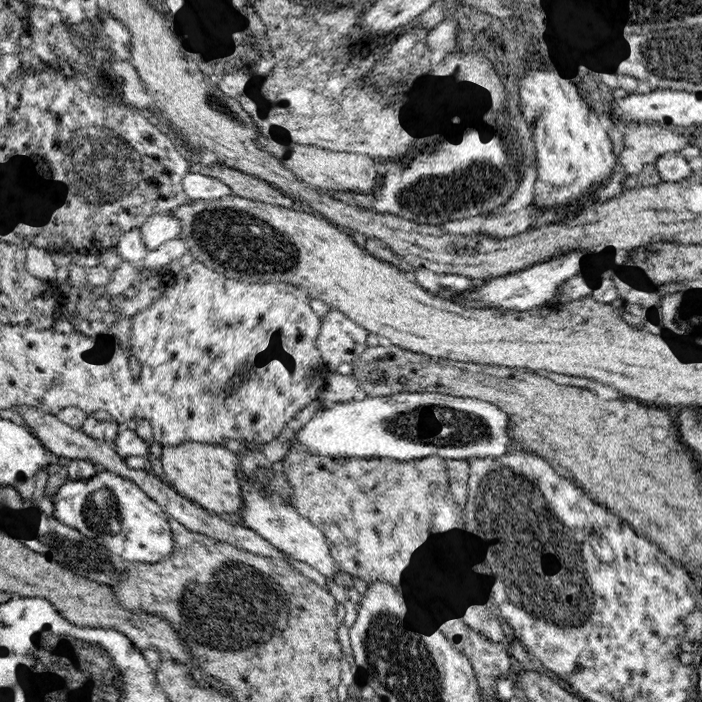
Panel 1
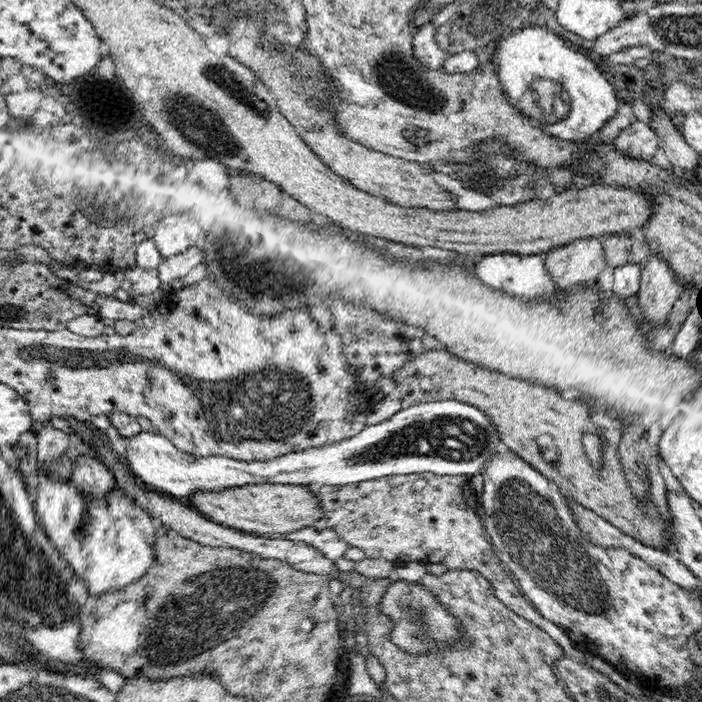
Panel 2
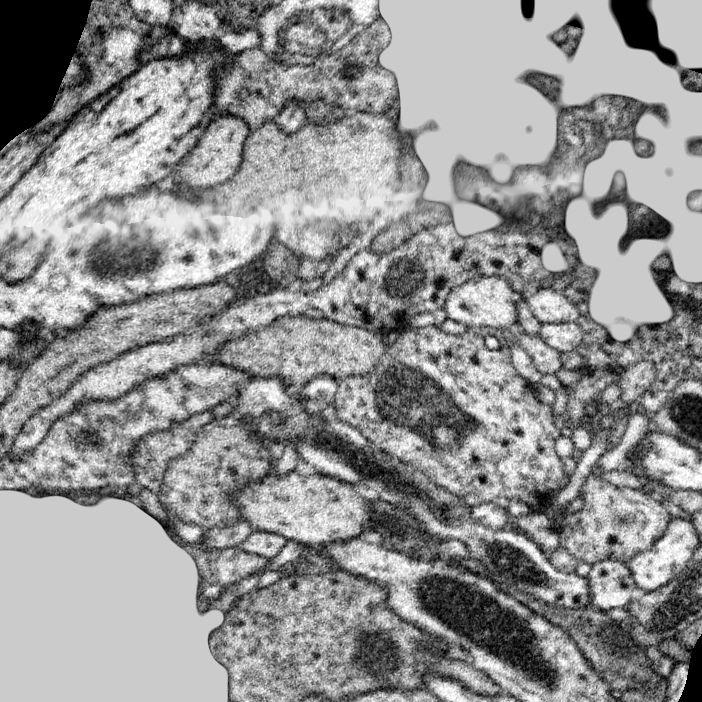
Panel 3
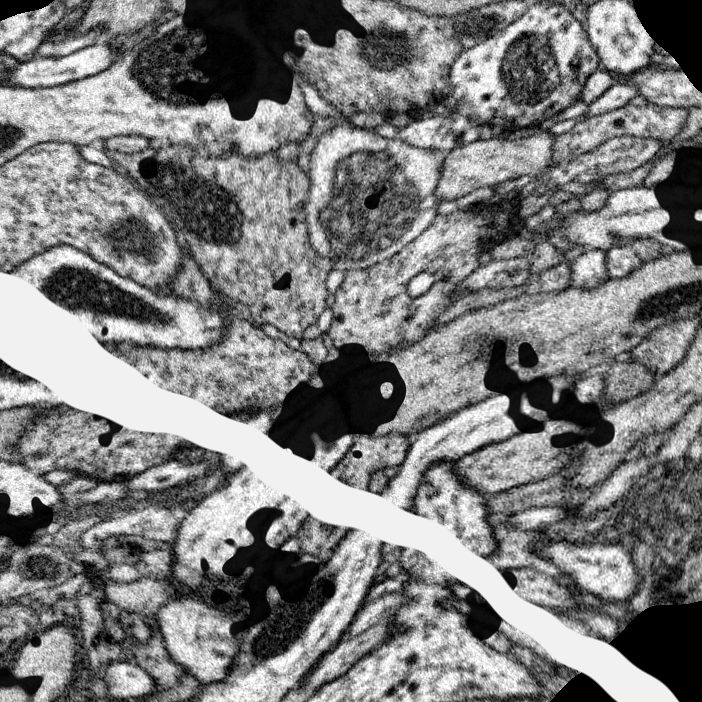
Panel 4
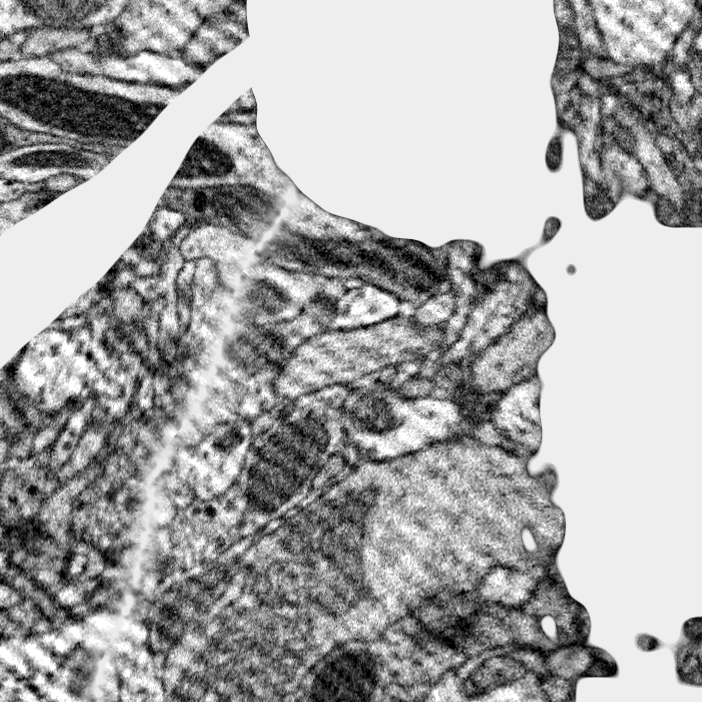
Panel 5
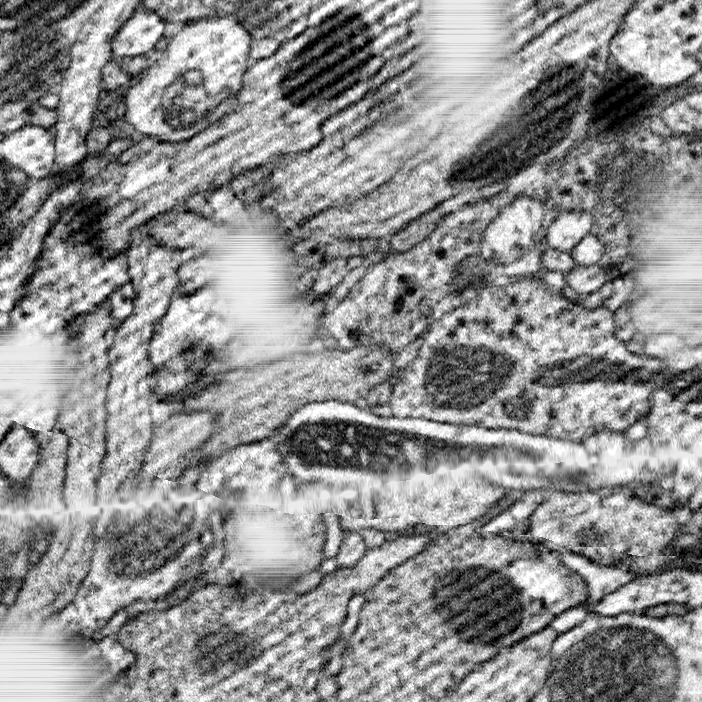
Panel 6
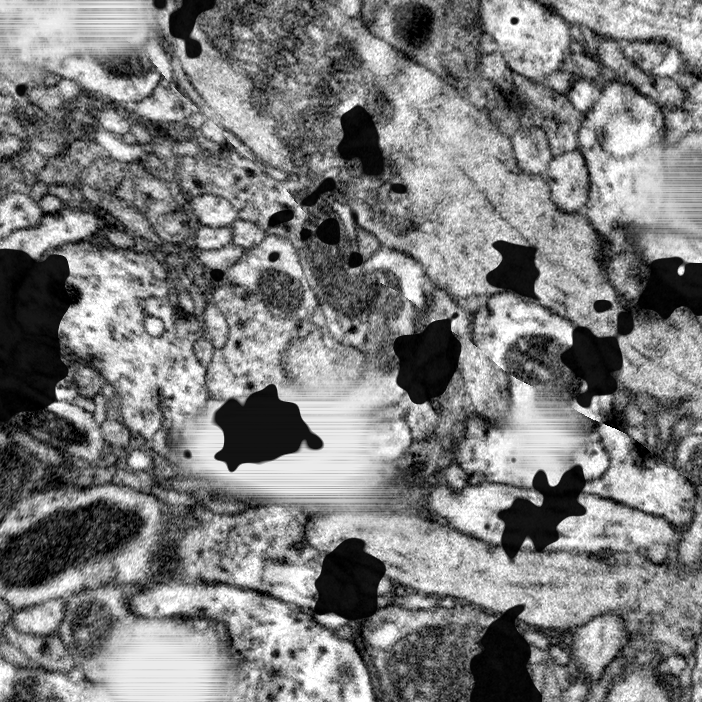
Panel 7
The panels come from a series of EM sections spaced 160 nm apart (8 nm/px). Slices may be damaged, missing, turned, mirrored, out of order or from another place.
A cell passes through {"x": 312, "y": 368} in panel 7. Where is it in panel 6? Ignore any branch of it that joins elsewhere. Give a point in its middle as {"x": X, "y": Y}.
{"x": 253, "y": 409}

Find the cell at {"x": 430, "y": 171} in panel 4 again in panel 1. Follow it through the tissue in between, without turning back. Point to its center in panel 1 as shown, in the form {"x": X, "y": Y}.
{"x": 274, "y": 517}

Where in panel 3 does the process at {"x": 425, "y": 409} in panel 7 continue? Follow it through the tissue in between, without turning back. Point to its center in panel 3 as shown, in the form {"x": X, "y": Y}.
{"x": 89, "y": 448}

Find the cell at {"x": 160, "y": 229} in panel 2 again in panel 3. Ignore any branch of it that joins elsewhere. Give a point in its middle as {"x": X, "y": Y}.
{"x": 551, "y": 306}

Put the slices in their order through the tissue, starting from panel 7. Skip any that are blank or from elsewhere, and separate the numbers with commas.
7, 5, 3, 6, 2, 1, 4

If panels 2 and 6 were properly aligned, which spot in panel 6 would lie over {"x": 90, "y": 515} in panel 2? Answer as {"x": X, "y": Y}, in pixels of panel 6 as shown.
{"x": 623, "y": 519}

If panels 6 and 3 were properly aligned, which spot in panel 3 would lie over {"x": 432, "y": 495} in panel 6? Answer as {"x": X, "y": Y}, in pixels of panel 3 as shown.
{"x": 349, "y": 508}

